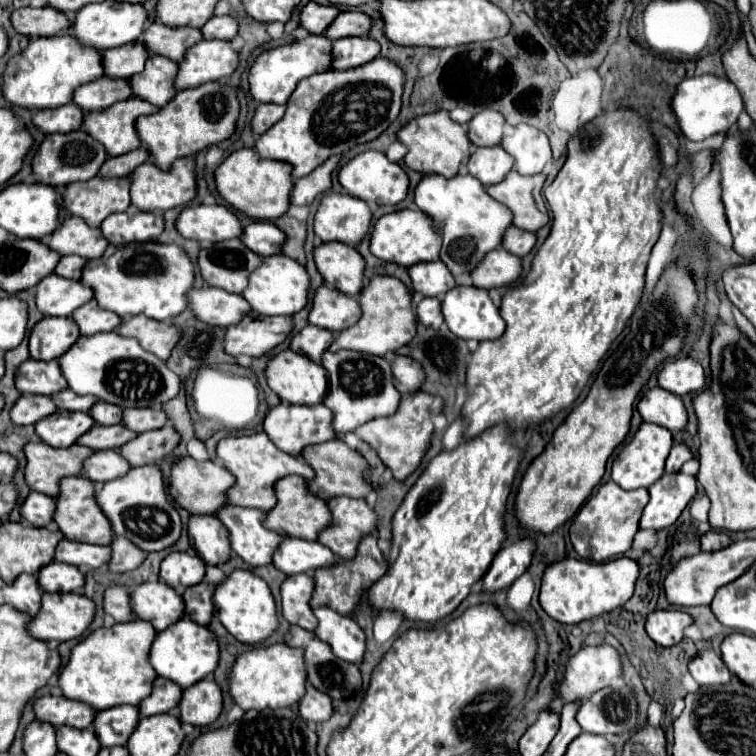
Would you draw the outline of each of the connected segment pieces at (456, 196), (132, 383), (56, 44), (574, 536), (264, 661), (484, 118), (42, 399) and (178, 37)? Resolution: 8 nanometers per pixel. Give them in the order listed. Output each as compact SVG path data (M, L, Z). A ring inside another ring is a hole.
M435 173L425 175L415 189L415 205L419 211L429 215L433 219L433 223L439 227L441 261L449 267L449 271L453 275L469 273L479 263L479 259L483 259L483 255L487 255L487 251L495 249L501 243L503 231L511 225L511 211L507 211L507 207L503 207L499 201L491 199L489 193L485 191L485 187L471 175L455 175L453 179L445 179L443 175L435 175Z
M115 331L79 337L75 345L59 359L61 373L67 387L77 395L93 395L97 401L113 403L119 407L161 407L179 393L179 377L167 365L145 351L137 339L121 337Z
M69 33L55 37L39 37L29 41L25 47L25 55L19 53L9 59L3 71L3 97L17 107L25 109L45 109L45 107L61 107L71 101L73 89L95 81L103 75L101 53L87 51L87 47L79 47L75 37Z
M613 481L603 483L597 489L597 493L591 495L587 503L579 509L579 513L575 515L569 527L569 537L571 537L575 551L587 561L601 563L631 549L633 535L639 529L639 515L643 513L643 507L647 505L647 501L649 501L647 489L625 491Z
M275 643L269 647L249 649L235 659L229 671L229 695L243 711L291 707L303 697L305 681L307 673L303 665L303 651L293 649L285 643Z
M483 109L479 111L471 121L469 121L469 141L475 147L489 147L497 145L499 139L503 137L503 115L493 109Z
M21 395L11 407L11 421L15 425L33 425L45 415L55 413L57 407L45 395Z
M153 21L143 31L141 39L149 53L163 55L163 57L179 63L179 59L183 59L183 51L187 47L191 47L191 43L195 43L203 37L199 35L199 29L193 29L193 27L175 29L175 27L163 27L163 23Z

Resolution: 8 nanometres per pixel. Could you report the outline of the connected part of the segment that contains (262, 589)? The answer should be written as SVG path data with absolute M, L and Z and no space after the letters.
M235 569L231 575L227 575L213 593L213 605L215 615L223 623L223 627L241 643L261 643L265 641L277 627L277 613L275 613L275 601L271 595L269 585L253 575L247 569Z

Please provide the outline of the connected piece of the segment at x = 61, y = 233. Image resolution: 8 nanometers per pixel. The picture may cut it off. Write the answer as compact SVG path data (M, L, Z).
M67 217L45 243L59 255L79 255L85 259L97 259L109 245L101 229L87 227L79 217Z

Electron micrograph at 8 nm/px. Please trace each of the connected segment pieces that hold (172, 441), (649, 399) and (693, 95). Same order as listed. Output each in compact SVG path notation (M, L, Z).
M167 423L161 429L139 433L135 439L121 445L117 451L127 459L131 467L139 467L139 465L157 463L159 459L169 455L177 443L179 443L179 435Z
M661 387L647 389L637 405L643 421L651 421L663 425L669 431L681 431L687 425L687 411L683 407L681 397L675 393L663 391Z
M701 75L683 79L677 85L677 91L671 99L671 111L683 137L687 137L689 141L703 141L715 133L727 131L727 127L731 127L743 111L743 101L731 81L719 79L715 75Z

